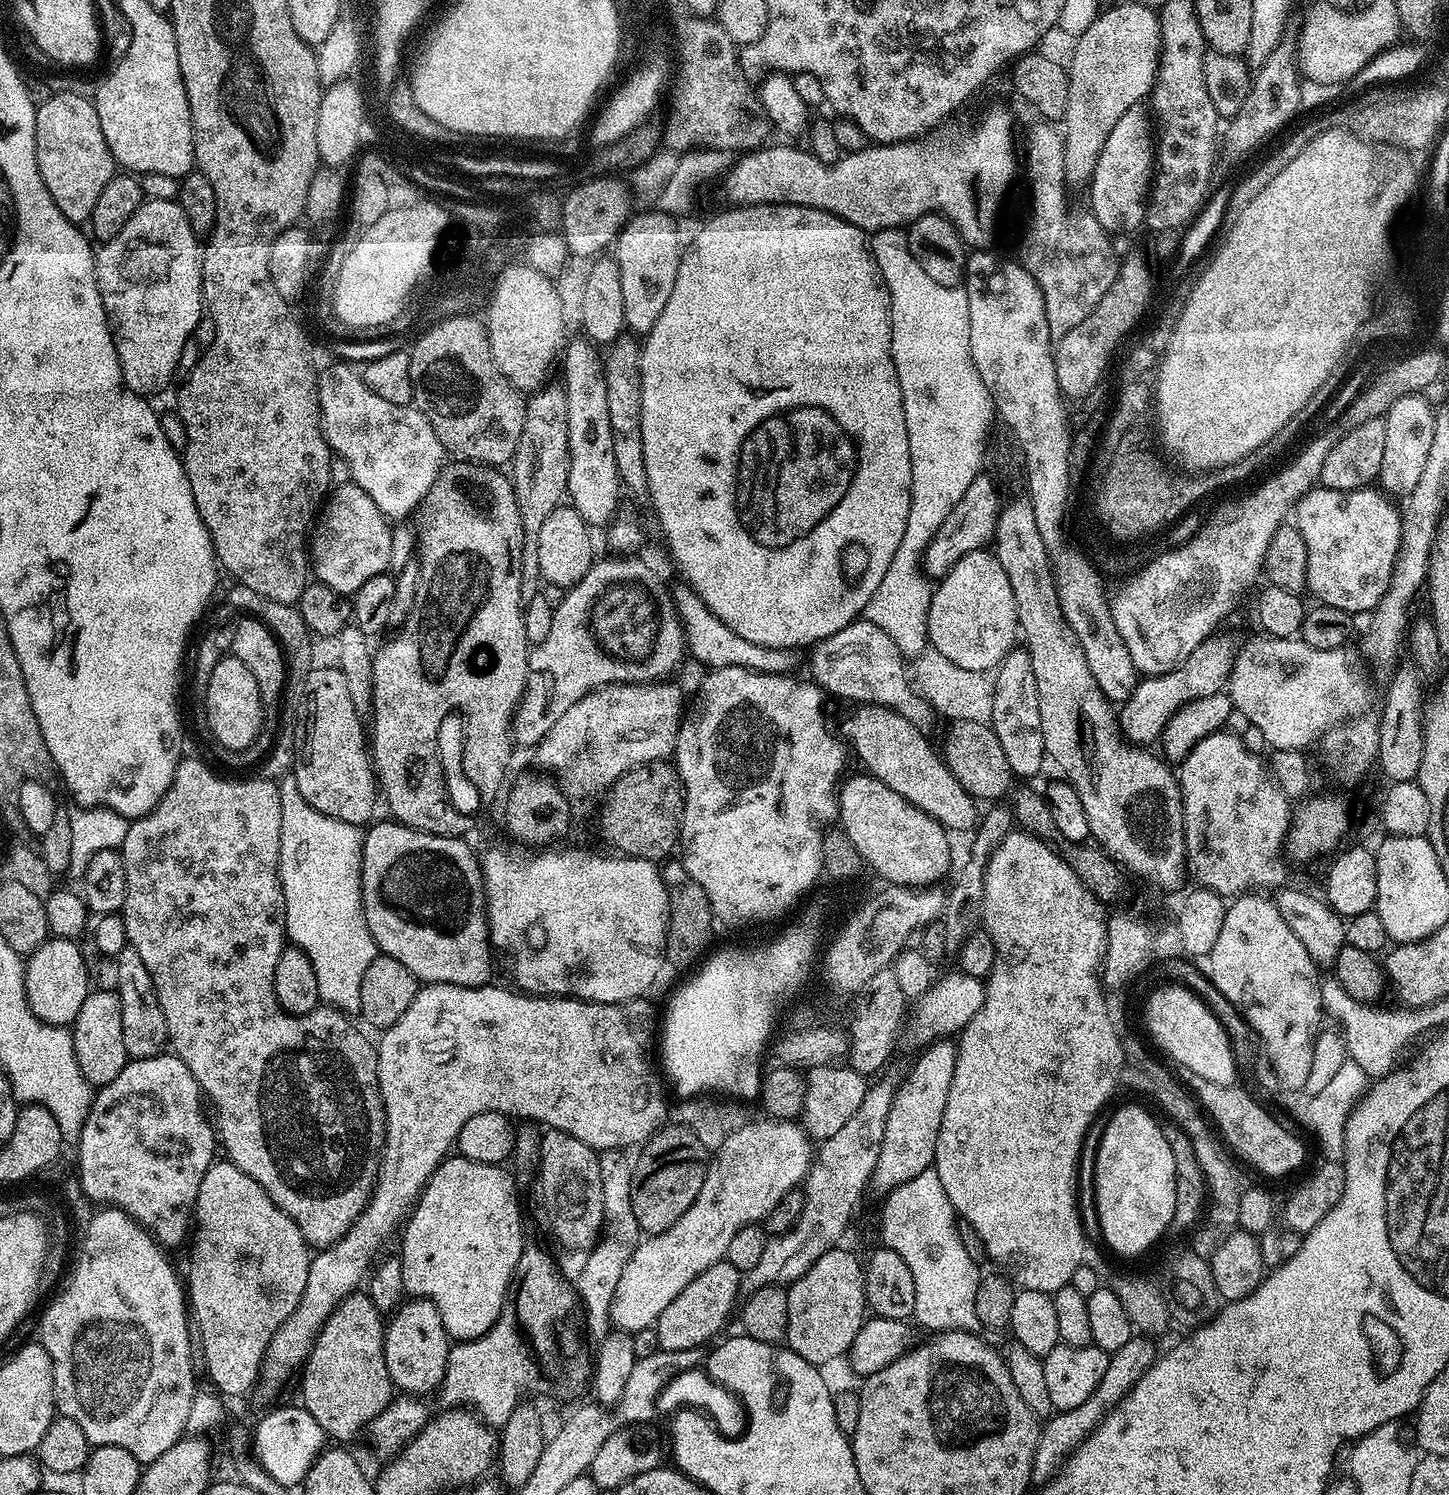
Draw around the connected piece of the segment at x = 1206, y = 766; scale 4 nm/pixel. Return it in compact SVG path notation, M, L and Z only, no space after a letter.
M1219 730L1197 742L1178 764L1178 779L1184 806L1186 868L1199 887L1235 898L1249 890L1268 890L1264 888L1273 889L1285 883L1280 852L1282 856L1290 827L1290 800L1273 783L1265 767L1260 766L1259 758L1247 752L1234 733Z

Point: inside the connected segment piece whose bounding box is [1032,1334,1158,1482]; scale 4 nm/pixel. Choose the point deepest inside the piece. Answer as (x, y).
(1061, 1432)

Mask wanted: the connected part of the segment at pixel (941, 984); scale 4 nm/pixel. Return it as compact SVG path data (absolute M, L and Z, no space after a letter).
M953 970L941 975L925 992L915 997L916 1009L911 1009L902 1036L916 1047L916 1050L934 1044L938 1040L955 1037L974 1018L984 1001L984 984L979 976L968 976L965 972Z

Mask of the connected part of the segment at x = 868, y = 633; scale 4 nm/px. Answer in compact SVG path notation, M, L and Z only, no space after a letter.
M857 618L838 634L821 640L811 649L812 676L829 697L837 696L840 700L857 700L857 705L880 704L884 708L893 708L906 722L910 722L919 732L931 733L938 721L937 712L932 709L926 698L917 694L908 685L910 676L904 673L906 657L894 646L894 638L872 622Z

